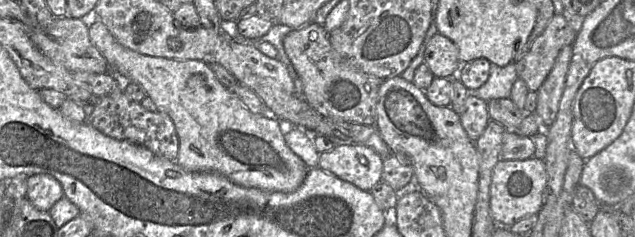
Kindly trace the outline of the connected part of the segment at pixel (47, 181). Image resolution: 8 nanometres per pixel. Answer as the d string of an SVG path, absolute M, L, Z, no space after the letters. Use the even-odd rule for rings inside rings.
M35 174L27 178L27 199L40 211L49 212L64 196L60 182L48 174Z

